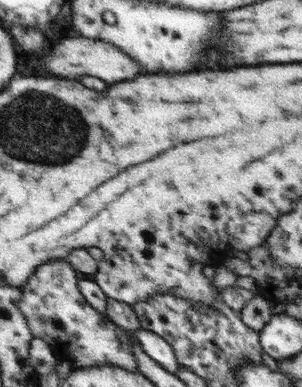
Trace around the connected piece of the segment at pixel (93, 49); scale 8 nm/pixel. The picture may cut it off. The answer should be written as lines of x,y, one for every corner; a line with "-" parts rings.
68,38
60,42
50,54
40,58
40,66
44,72
48,72
54,78
68,80
72,76
72,80
80,80
82,76
96,76
110,84
132,80
138,76
138,72
142,72
140,64
132,60
128,54
124,54
122,50
118,50
116,46
108,42
100,42
100,40
88,40
88,38

